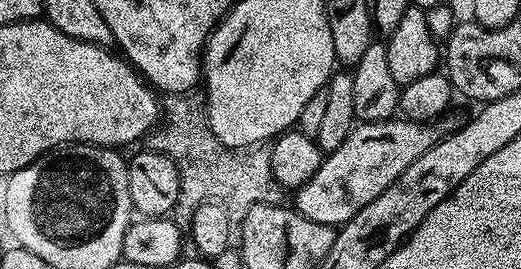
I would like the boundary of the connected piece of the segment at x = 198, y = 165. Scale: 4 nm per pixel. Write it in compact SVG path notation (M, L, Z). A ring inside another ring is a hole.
M166 94L160 102L164 111L164 125L151 130L144 139L149 149L166 154L176 164L182 185L181 197L191 198L194 204L216 204L231 216L245 216L259 204L281 203L284 190L274 181L270 167L270 146L264 142L257 142L254 146L220 144L206 118L205 105L201 101L193 102L192 99L181 94Z

